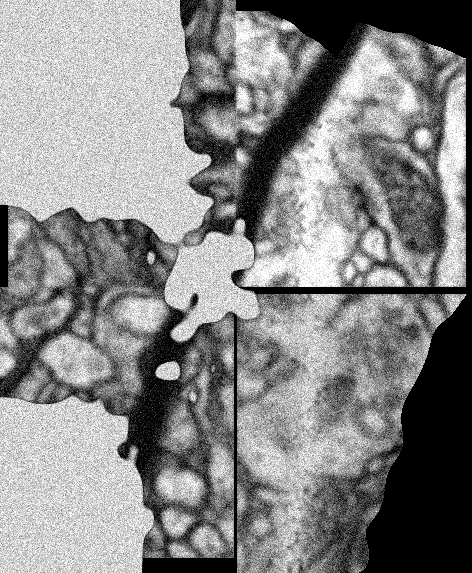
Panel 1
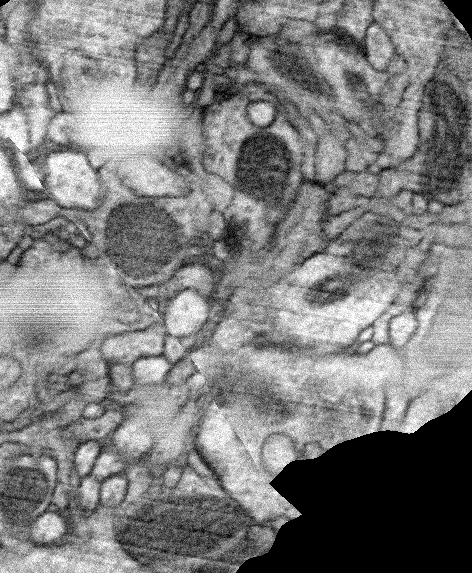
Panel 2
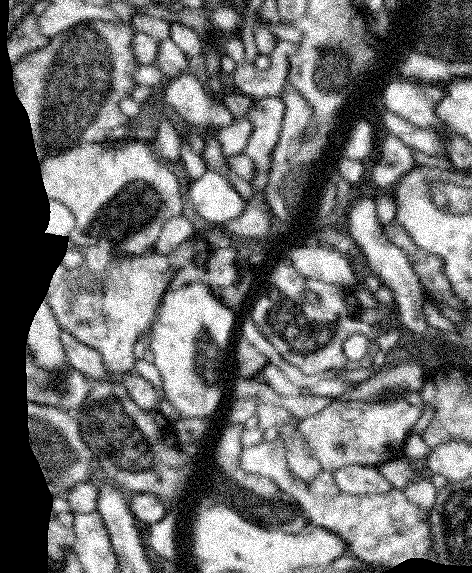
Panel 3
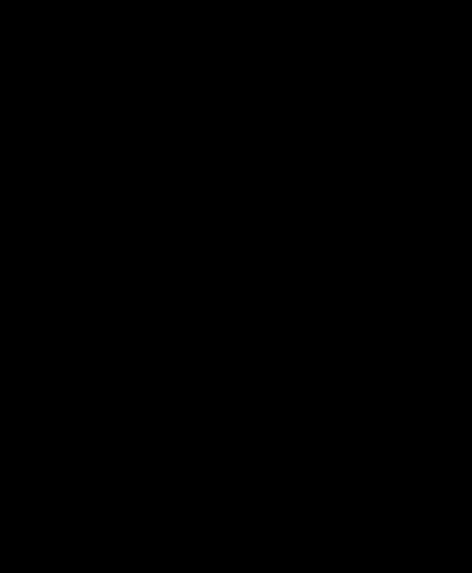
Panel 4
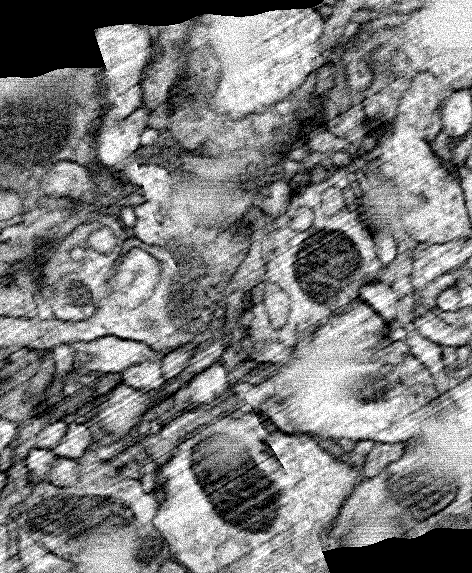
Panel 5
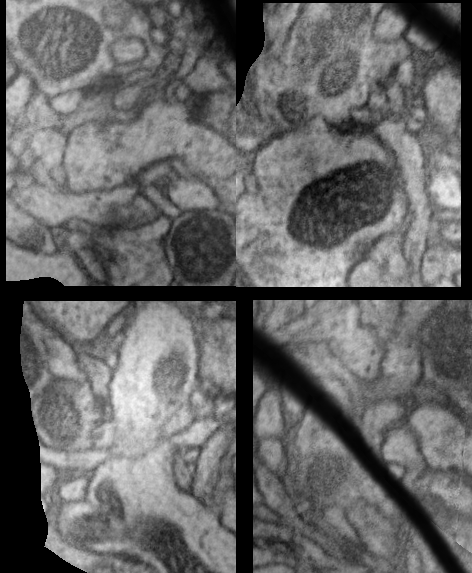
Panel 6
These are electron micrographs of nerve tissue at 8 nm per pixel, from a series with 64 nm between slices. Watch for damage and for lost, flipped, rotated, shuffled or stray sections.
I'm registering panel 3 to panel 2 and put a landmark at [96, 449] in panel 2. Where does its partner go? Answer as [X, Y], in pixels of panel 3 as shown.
[189, 51]

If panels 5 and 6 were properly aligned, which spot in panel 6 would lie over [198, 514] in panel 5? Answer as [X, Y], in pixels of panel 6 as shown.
[317, 163]

